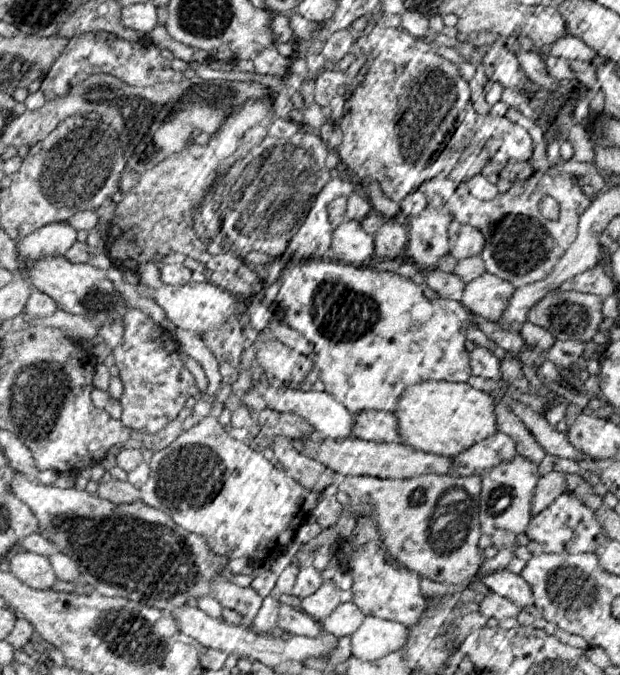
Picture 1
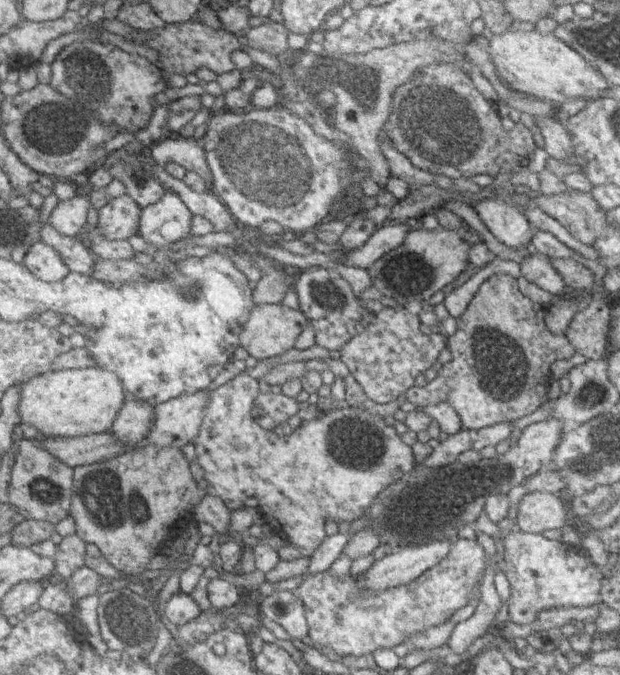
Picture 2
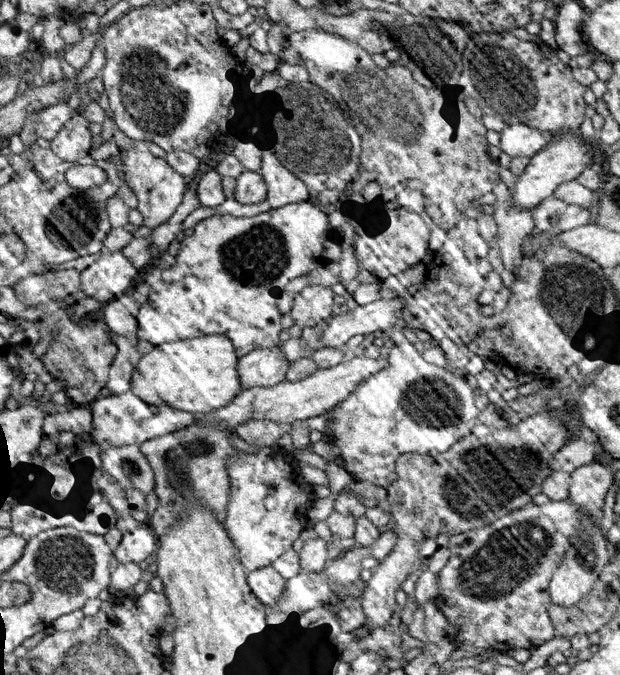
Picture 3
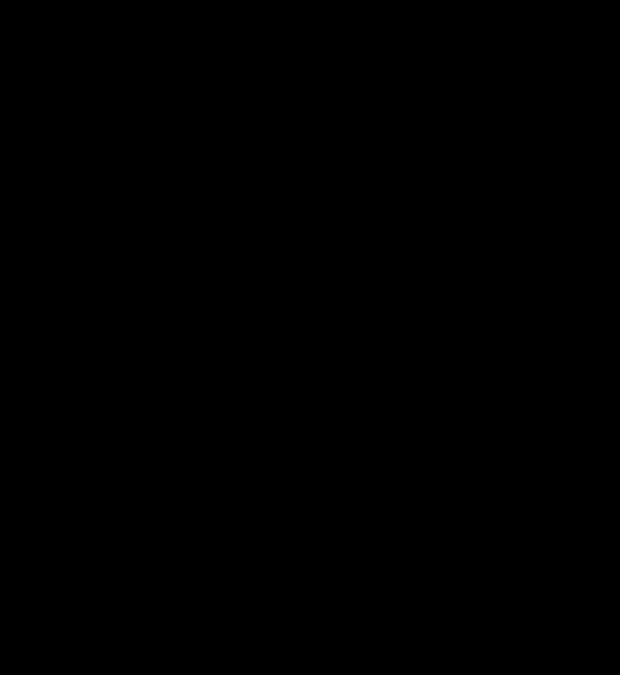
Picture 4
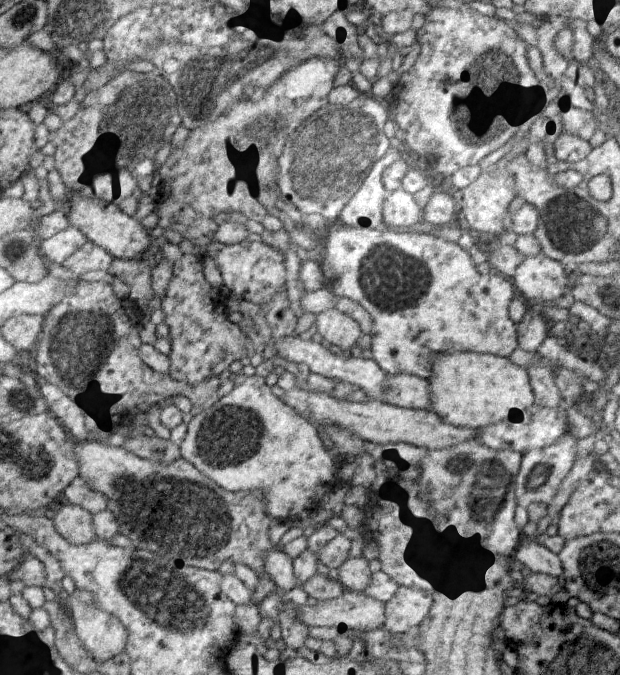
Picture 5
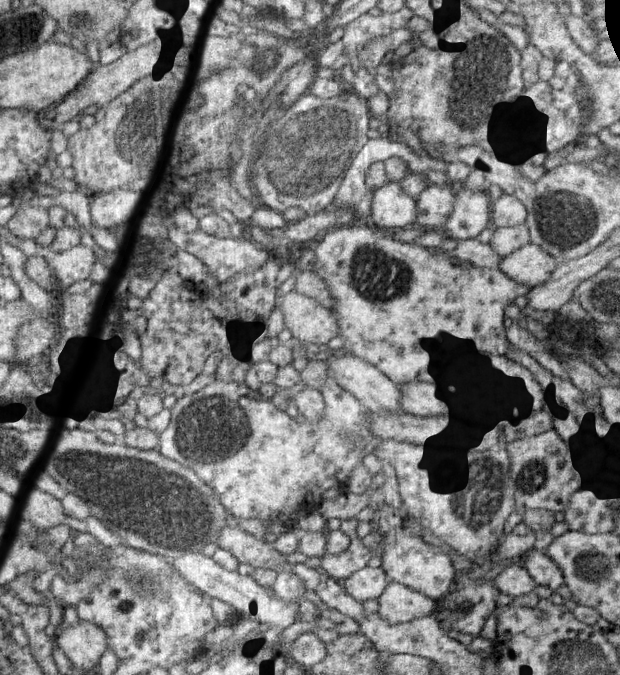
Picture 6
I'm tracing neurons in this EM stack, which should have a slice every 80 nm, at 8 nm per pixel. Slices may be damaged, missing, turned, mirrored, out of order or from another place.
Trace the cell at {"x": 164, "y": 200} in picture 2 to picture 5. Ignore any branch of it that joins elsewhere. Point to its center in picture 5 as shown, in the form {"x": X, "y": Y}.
{"x": 401, "y": 212}

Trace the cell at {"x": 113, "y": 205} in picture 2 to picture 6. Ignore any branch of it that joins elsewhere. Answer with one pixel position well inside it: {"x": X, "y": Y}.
{"x": 435, "y": 204}

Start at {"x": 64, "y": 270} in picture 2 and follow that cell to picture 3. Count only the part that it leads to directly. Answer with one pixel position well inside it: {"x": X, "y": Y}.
{"x": 113, "y": 274}

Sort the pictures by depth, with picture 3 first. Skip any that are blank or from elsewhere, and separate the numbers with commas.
3, 5, 1, 6, 2

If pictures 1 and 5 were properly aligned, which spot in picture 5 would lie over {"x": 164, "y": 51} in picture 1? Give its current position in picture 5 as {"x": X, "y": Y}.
{"x": 229, "y": 9}

